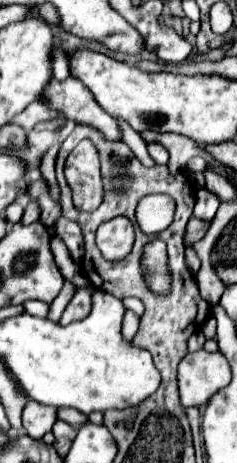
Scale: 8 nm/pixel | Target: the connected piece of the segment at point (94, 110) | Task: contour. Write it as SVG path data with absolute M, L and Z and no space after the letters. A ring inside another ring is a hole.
M67 78L63 82L51 80L45 88L43 96L49 106L57 112L63 112L65 120L77 120L81 124L89 124L105 134L107 140L121 140L117 130L117 120L109 116L99 104L95 104L95 96L87 92L87 86L75 78Z

